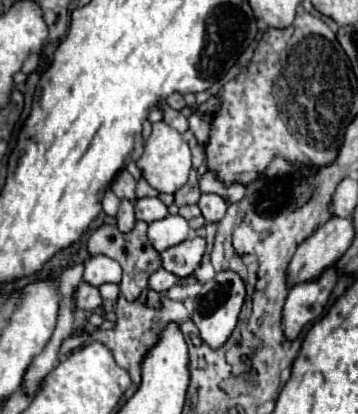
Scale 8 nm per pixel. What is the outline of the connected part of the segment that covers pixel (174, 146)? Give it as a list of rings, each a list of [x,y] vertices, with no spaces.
[[[166,122],[152,124],[152,134],[148,142],[144,144],[144,154],[136,162],[142,170],[142,176],[148,180],[150,186],[154,186],[158,192],[174,194],[178,188],[182,188],[188,182],[188,172],[192,168],[190,164],[190,148],[182,140],[182,134],[178,130],[172,130]]]

